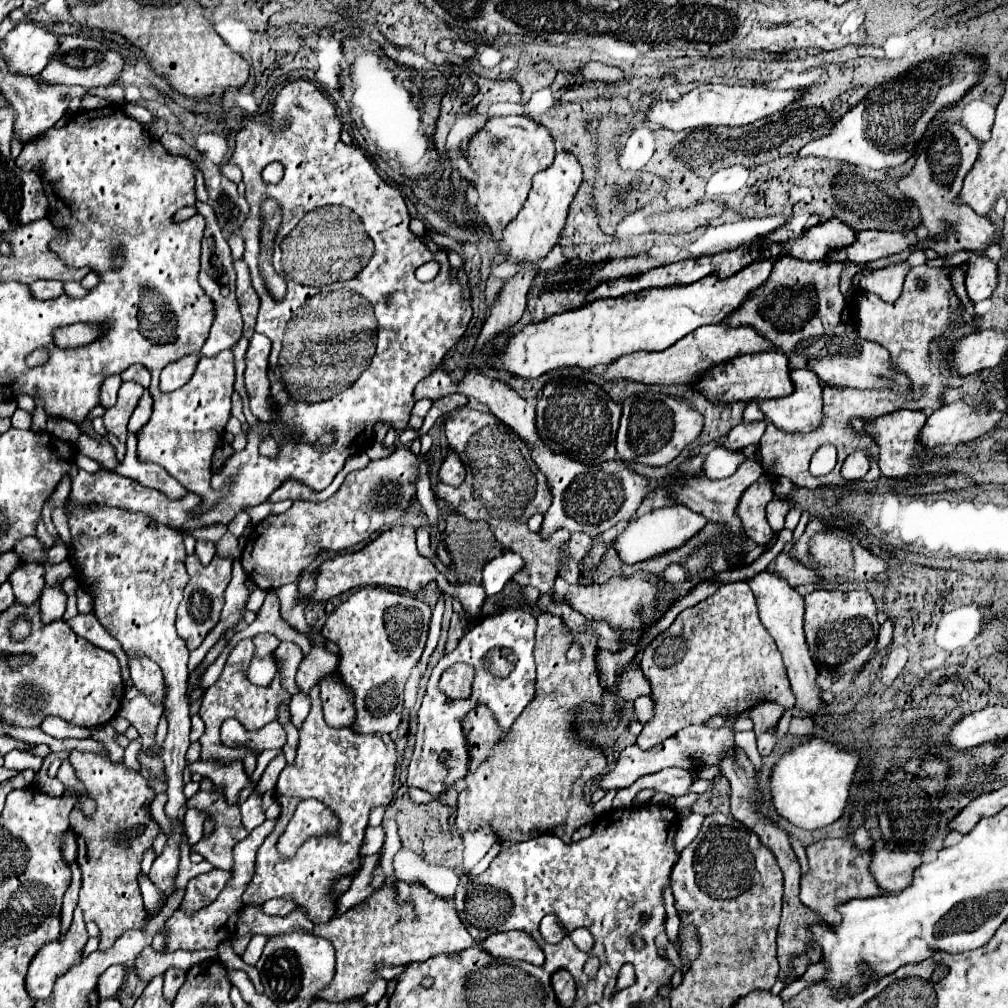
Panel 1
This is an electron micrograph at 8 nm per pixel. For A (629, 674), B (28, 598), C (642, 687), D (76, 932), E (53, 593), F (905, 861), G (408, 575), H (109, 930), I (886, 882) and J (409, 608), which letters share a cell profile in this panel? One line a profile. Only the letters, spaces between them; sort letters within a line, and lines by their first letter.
A C
B
D
E
F I
G
H
J

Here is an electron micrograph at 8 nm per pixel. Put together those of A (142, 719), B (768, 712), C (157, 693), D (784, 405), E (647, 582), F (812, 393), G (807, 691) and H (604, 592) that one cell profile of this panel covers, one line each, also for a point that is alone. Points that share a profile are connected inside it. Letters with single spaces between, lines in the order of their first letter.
A
B
C
D F
E H
G

